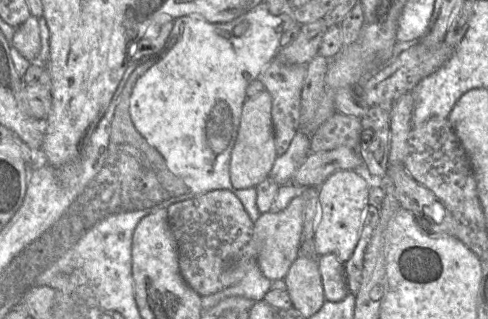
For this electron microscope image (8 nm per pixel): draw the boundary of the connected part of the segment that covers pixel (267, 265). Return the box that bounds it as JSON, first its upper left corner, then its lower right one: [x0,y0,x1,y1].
[254,190,308,281]

